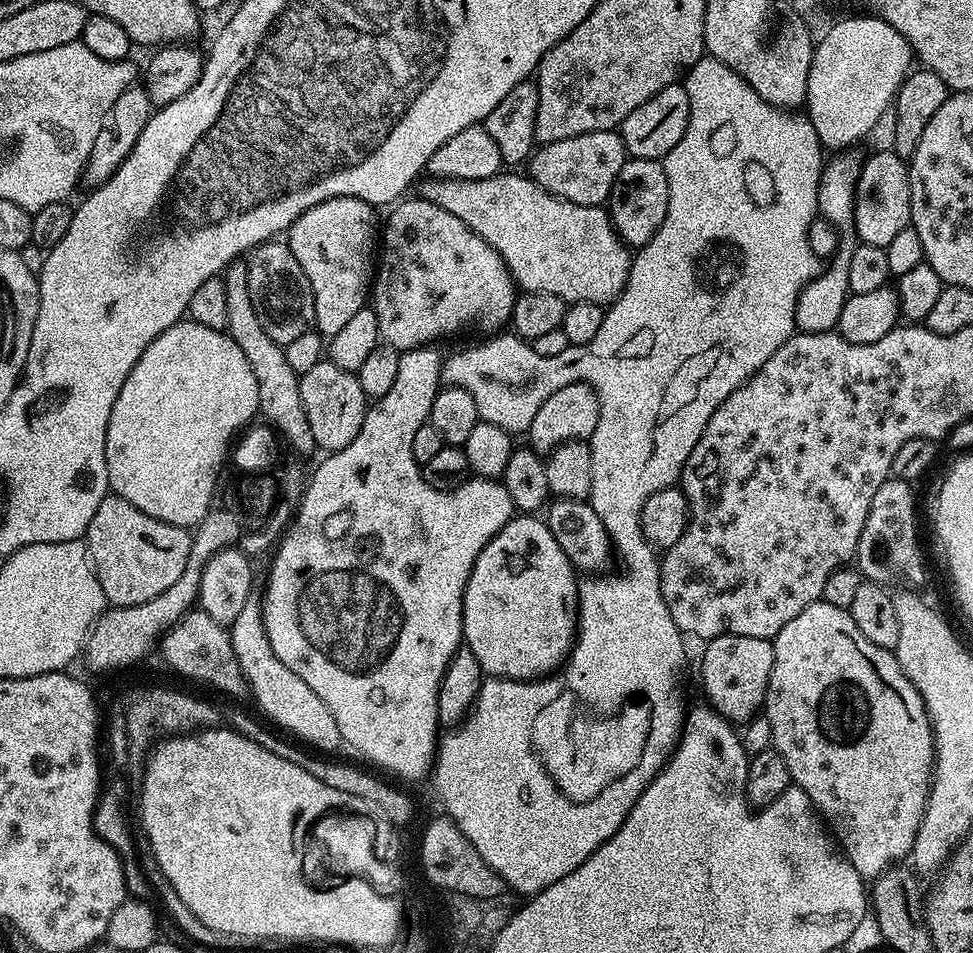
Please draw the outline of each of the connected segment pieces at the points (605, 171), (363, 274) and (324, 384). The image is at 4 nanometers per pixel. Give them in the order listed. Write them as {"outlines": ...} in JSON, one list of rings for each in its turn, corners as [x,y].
{"outlines":[[[[619,131],[578,134],[558,142],[541,144],[533,151],[526,168],[530,179],[550,194],[582,206],[600,206],[612,193],[618,170],[622,170],[626,153]]],[[[353,196],[330,198],[307,208],[286,233],[288,249],[298,258],[298,266],[302,266],[314,294],[315,331],[325,338],[338,334],[353,314],[369,303],[374,283],[374,245],[378,240],[378,220],[376,224],[372,212],[373,205]]],[[[322,359],[300,376],[300,393],[302,410],[306,410],[306,422],[310,422],[314,442],[321,453],[342,450],[350,446],[354,438],[358,438],[358,430],[362,430],[364,414],[370,407],[370,400],[362,390],[357,373],[342,370],[342,366],[334,366],[330,359]]]]}

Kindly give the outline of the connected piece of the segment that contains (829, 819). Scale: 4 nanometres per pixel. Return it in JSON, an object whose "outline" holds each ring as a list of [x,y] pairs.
{"outline":[[[823,598],[815,604],[806,606],[798,618],[790,618],[786,626],[772,640],[774,650],[774,666],[770,670],[768,689],[764,695],[762,705],[762,716],[768,719],[768,732],[772,735],[771,747],[782,754],[786,762],[786,770],[790,770],[793,785],[808,795],[813,809],[822,817],[823,823],[830,829],[835,843],[842,849],[844,856],[858,870],[858,874],[864,877],[865,881],[871,882],[876,877],[893,866],[899,865],[900,860],[911,853],[914,846],[914,838],[918,834],[918,826],[922,822],[922,814],[926,810],[928,801],[928,785],[932,782],[932,761],[935,755],[935,748],[932,745],[932,724],[928,720],[926,708],[918,690],[906,678],[902,666],[896,661],[896,654],[893,649],[874,646],[854,626],[854,618],[848,613],[847,608],[830,606]]]}

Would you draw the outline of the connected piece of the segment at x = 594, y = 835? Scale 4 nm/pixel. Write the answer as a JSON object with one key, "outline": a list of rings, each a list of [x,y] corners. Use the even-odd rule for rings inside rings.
{"outline":[[[701,58],[693,68],[688,69],[682,80],[686,94],[690,98],[690,122],[686,126],[686,134],[682,134],[682,142],[678,142],[678,146],[674,146],[674,150],[670,150],[670,154],[665,156],[662,163],[664,165],[664,173],[668,179],[668,209],[666,210],[666,218],[662,218],[662,226],[658,226],[658,230],[654,234],[654,238],[650,238],[650,242],[646,242],[644,247],[639,249],[632,257],[632,269],[628,275],[626,286],[622,290],[622,294],[613,302],[607,305],[604,317],[602,318],[602,326],[598,329],[598,334],[594,334],[594,338],[590,338],[590,342],[585,344],[569,344],[566,350],[562,350],[562,354],[554,354],[554,358],[545,358],[542,354],[538,354],[531,343],[520,339],[519,336],[511,331],[504,330],[499,334],[489,335],[488,340],[484,340],[481,344],[476,344],[473,348],[464,348],[461,352],[456,352],[453,356],[445,355],[440,365],[440,379],[449,388],[461,388],[474,398],[474,403],[477,406],[477,414],[479,419],[486,424],[494,426],[502,426],[502,430],[513,434],[519,433],[518,430],[527,430],[530,422],[534,422],[534,414],[538,414],[539,408],[542,407],[542,402],[546,402],[546,398],[550,398],[550,394],[554,394],[562,386],[570,386],[571,384],[589,384],[590,387],[598,394],[598,402],[600,403],[600,413],[598,414],[598,426],[594,430],[594,434],[590,438],[590,447],[592,449],[592,494],[590,503],[594,514],[598,514],[598,518],[602,518],[602,526],[606,526],[608,536],[612,540],[612,547],[618,560],[624,563],[624,573],[621,576],[608,576],[604,574],[592,574],[587,578],[579,581],[580,585],[580,606],[578,609],[578,627],[576,629],[576,638],[572,645],[572,651],[568,654],[568,659],[564,661],[562,667],[553,672],[551,676],[543,677],[539,680],[508,680],[505,676],[494,676],[485,679],[480,685],[480,692],[476,696],[476,703],[472,706],[472,711],[464,717],[459,726],[453,727],[451,730],[445,731],[439,737],[438,747],[436,749],[436,758],[434,767],[430,773],[430,781],[432,780],[432,788],[436,791],[436,796],[440,799],[440,804],[446,815],[452,819],[461,833],[469,840],[474,850],[481,855],[485,860],[486,865],[492,868],[493,871],[500,875],[504,880],[505,885],[509,889],[521,892],[524,898],[536,896],[542,890],[546,890],[546,886],[554,886],[554,882],[558,882],[558,878],[566,878],[566,874],[570,874],[574,870],[578,870],[578,866],[582,866],[582,862],[586,862],[586,858],[590,858],[590,854],[594,854],[594,850],[598,850],[598,846],[602,846],[602,842],[606,842],[611,838],[618,826],[622,826],[622,822],[626,818],[626,814],[630,814],[630,810],[634,806],[634,802],[638,802],[640,795],[646,790],[646,786],[650,781],[660,773],[664,763],[672,755],[679,739],[680,734],[684,730],[684,722],[686,719],[686,707],[684,708],[684,700],[680,697],[680,692],[676,689],[676,683],[680,680],[680,667],[684,664],[684,643],[686,637],[680,628],[674,622],[674,618],[670,618],[670,610],[666,606],[666,602],[662,598],[662,590],[660,589],[660,562],[661,557],[658,555],[657,549],[652,547],[642,534],[642,526],[640,525],[640,515],[642,514],[642,506],[646,506],[646,498],[650,498],[650,494],[654,494],[658,490],[666,490],[673,487],[679,481],[686,458],[690,458],[690,450],[694,450],[694,446],[698,446],[698,438],[702,438],[702,430],[706,430],[706,422],[710,422],[710,418],[714,414],[714,410],[718,410],[718,406],[722,406],[722,402],[726,398],[730,398],[730,394],[734,394],[734,390],[738,390],[748,381],[755,372],[760,369],[766,362],[766,358],[770,358],[770,354],[774,354],[774,350],[778,350],[778,346],[785,344],[788,339],[797,331],[795,322],[795,306],[799,300],[799,294],[804,286],[810,283],[822,271],[821,257],[816,255],[816,252],[810,246],[808,241],[808,231],[813,220],[818,216],[818,186],[820,185],[820,170],[826,163],[826,152],[821,147],[818,134],[815,133],[814,126],[803,115],[797,114],[792,110],[783,108],[775,108],[770,102],[766,102],[761,98],[746,83],[746,81],[738,75],[734,70],[730,70],[730,66],[726,66],[722,62],[711,58]],[[543,368],[548,368],[548,377],[545,380],[540,380],[540,371]],[[515,396],[520,396],[520,417],[515,420],[512,417],[512,412],[508,408],[500,408],[500,404],[508,404]]]}

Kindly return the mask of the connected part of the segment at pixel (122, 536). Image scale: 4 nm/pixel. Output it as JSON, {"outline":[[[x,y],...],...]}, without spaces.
{"outline":[[[109,494],[98,506],[86,533],[88,559],[96,571],[102,594],[109,605],[117,608],[138,606],[158,598],[162,590],[170,590],[178,582],[182,570],[186,570],[186,558],[190,558],[192,532],[170,522],[150,518],[138,506],[126,502],[126,498]]]}

